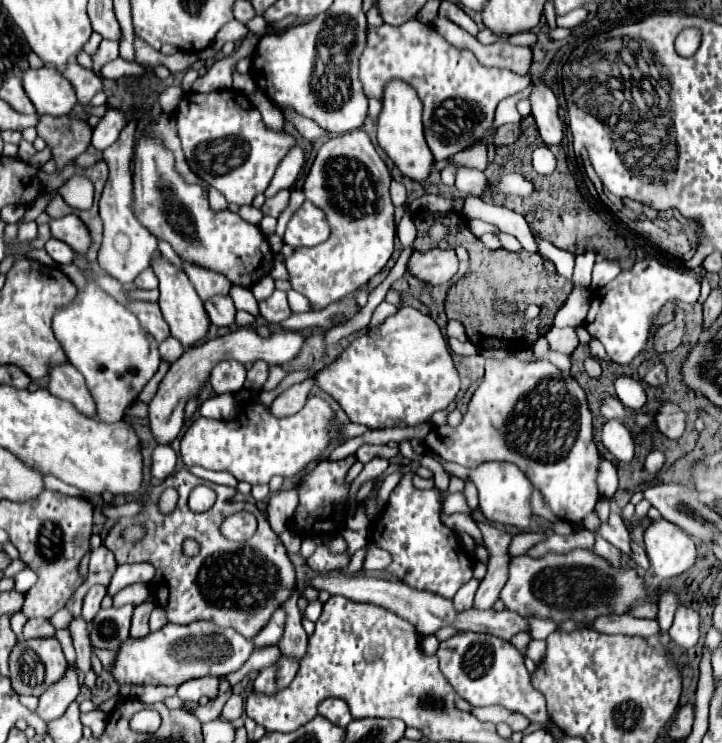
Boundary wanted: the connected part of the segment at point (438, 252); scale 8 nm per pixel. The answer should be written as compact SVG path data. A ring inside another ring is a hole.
M431 249L431 251L413 251L407 263L407 271L411 277L419 279L427 285L439 285L451 281L457 273L457 255L453 249Z

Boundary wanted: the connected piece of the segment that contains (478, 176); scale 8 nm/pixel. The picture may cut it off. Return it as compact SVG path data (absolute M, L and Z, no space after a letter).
M461 167L457 171L457 181L455 181L455 187L461 195L473 195L477 199L483 199L485 191L489 191L493 185L489 183L489 179L477 171L477 169L467 169L467 167Z

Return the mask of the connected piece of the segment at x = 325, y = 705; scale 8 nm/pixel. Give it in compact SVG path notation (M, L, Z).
M329 697L329 699L325 699L325 701L319 703L317 711L319 711L319 715L323 715L325 719L329 719L329 721L331 721L333 725L337 725L337 727L347 727L349 721L351 721L349 707L347 707L345 701L341 701L341 699Z

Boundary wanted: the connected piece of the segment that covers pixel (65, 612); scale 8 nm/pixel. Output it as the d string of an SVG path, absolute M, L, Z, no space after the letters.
M61 609L59 613L55 613L55 615L51 617L51 623L55 625L55 629L63 629L63 627L67 627L71 621L73 621L73 615L71 615L69 609Z

